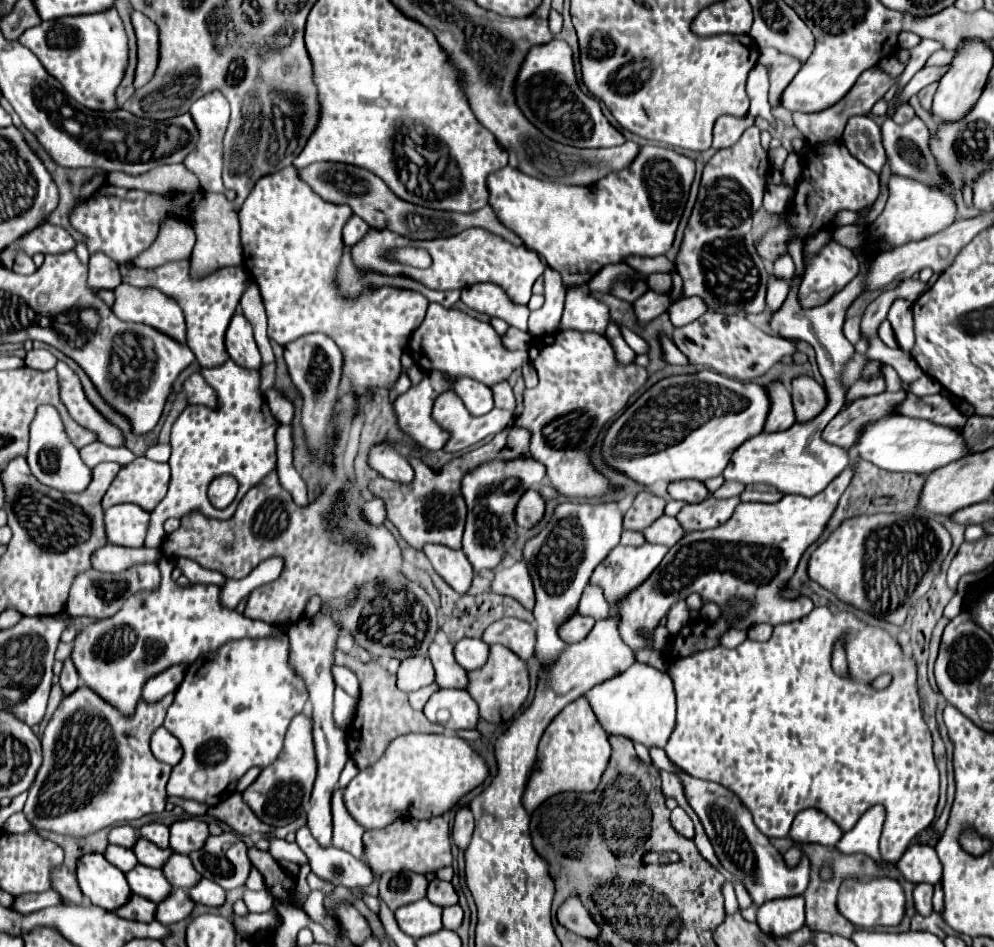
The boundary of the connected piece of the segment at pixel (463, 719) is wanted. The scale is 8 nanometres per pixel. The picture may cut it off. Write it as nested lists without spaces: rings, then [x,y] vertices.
[[[439,690],[435,692],[429,702],[423,708],[425,716],[441,724],[445,728],[457,730],[475,730],[479,716],[477,716],[477,704],[469,696],[469,692],[463,690]]]

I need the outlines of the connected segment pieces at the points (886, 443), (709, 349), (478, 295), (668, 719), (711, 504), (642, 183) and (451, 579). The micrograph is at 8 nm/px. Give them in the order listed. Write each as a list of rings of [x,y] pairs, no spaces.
[[[897,414],[865,426],[855,448],[863,460],[869,460],[879,468],[885,468],[891,472],[913,472],[913,474],[923,474],[923,476],[945,464],[957,462],[973,454],[959,430],[937,426],[929,420],[919,420],[919,418],[909,418],[909,416],[905,418]]]
[[[707,310],[701,318],[683,328],[675,328],[673,338],[677,348],[689,358],[691,364],[699,364],[737,380],[759,378],[783,356],[791,356],[797,352],[797,344],[793,340],[765,334],[743,316],[725,316],[713,310]]]
[[[481,282],[481,284],[473,284],[469,288],[463,288],[461,300],[477,312],[483,312],[493,318],[501,318],[509,326],[515,326],[519,330],[527,330],[529,308],[521,306],[521,304],[513,304],[513,300],[509,300],[507,292],[503,288],[499,288],[497,284]]]
[[[635,662],[623,674],[617,674],[607,682],[593,686],[583,696],[587,698],[597,720],[607,730],[607,734],[627,736],[633,742],[643,744],[645,748],[665,748],[669,736],[673,734],[677,718],[673,682],[667,672],[661,672],[649,664]]]
[[[709,496],[699,504],[685,504],[677,514],[677,520],[685,528],[685,532],[717,528],[733,516],[739,504],[741,504],[739,496],[733,496],[727,500],[717,500]]]
[[[643,146],[639,156],[635,158],[635,162],[623,170],[623,172],[613,172],[605,178],[601,178],[597,184],[593,186],[587,186],[587,188],[581,188],[581,186],[565,186],[565,184],[553,184],[553,182],[541,182],[537,178],[531,178],[519,170],[513,170],[509,166],[493,172],[487,180],[487,186],[489,186],[489,204],[493,206],[493,210],[497,212],[499,220],[509,226],[515,234],[519,234],[525,242],[525,246],[529,250],[535,250],[537,254],[541,254],[547,264],[557,270],[563,278],[563,284],[567,288],[575,288],[575,286],[585,286],[603,266],[607,264],[617,264],[617,262],[623,262],[627,256],[661,256],[661,254],[667,254],[669,248],[673,246],[673,240],[675,240],[675,232],[677,232],[677,226],[679,226],[679,220],[683,216],[683,210],[685,210],[685,202],[687,202],[687,196],[689,196],[689,186],[693,182],[693,176],[695,176],[695,162],[683,154],[677,154],[675,150],[671,148],[659,148],[659,146]]]
[[[427,544],[423,548],[435,572],[459,594],[467,594],[473,580],[473,568],[461,550],[451,550],[441,544]]]

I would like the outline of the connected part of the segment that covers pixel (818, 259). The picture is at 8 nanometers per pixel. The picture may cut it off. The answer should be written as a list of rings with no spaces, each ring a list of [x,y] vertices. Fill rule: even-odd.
[[[831,240],[815,258],[809,260],[801,288],[799,304],[815,308],[829,302],[859,274],[859,262],[849,248]]]

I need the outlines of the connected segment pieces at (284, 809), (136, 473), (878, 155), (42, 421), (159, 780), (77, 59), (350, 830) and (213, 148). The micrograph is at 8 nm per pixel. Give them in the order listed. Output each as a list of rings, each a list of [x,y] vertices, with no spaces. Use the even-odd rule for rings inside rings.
[[[297,714],[287,728],[283,752],[271,766],[261,770],[257,780],[243,792],[243,800],[265,824],[273,828],[285,826],[309,810],[309,796],[315,774],[317,774],[317,762],[313,750],[311,720],[305,714]]]
[[[135,458],[131,464],[123,466],[117,480],[109,486],[103,496],[103,508],[133,502],[143,510],[151,512],[169,488],[169,464],[151,462],[145,458]]]
[[[855,116],[847,122],[843,144],[857,160],[879,172],[885,162],[885,148],[881,144],[881,128],[869,116]]]
[[[41,406],[31,422],[31,442],[27,452],[27,464],[31,474],[45,486],[61,492],[83,492],[91,482],[91,470],[79,458],[79,450],[71,444],[63,430],[59,412],[53,406]]]
[[[77,688],[69,696],[65,696],[55,710],[51,722],[47,724],[41,744],[43,744],[43,764],[37,772],[37,778],[29,790],[29,798],[25,802],[23,814],[31,822],[35,830],[51,830],[63,836],[89,836],[91,832],[99,832],[107,826],[117,826],[123,822],[137,820],[145,814],[163,812],[165,810],[165,784],[171,774],[171,766],[157,762],[157,758],[149,750],[151,734],[163,724],[165,712],[173,702],[173,692],[167,694],[159,702],[137,704],[137,712],[133,716],[121,716],[117,708],[109,706],[109,702],[101,700],[97,692],[91,688]],[[75,792],[93,792],[87,796],[85,806],[75,808]]]
[[[115,8],[99,14],[65,16],[41,22],[39,26],[21,34],[19,42],[41,60],[45,70],[57,78],[65,92],[81,106],[103,112],[117,110],[115,90],[119,88],[129,64],[129,46],[123,20]]]
[[[335,788],[331,796],[331,812],[333,812],[333,846],[353,854],[355,858],[365,858],[365,844],[363,834],[365,828],[361,828],[345,810],[343,804],[343,790]]]
[[[205,94],[191,106],[189,114],[193,116],[197,128],[199,128],[199,142],[197,148],[185,158],[185,166],[197,174],[201,188],[205,192],[221,192],[223,182],[221,182],[221,166],[223,166],[223,154],[221,154],[221,142],[223,134],[229,123],[229,103],[223,94]]]

